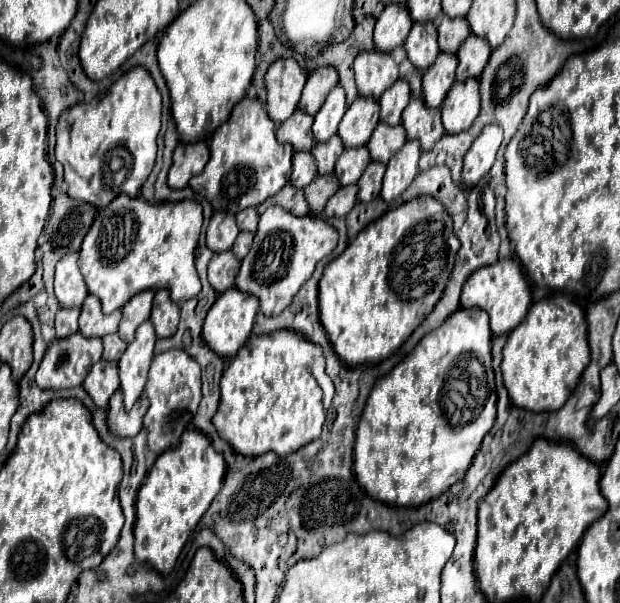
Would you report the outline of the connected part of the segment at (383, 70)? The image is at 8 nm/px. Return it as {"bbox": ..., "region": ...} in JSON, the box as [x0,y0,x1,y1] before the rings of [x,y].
{"bbox":[354,51,398,99],"region":[[[364,51],[354,61],[354,73],[358,93],[380,99],[382,93],[398,79],[398,65],[390,53]]]}

